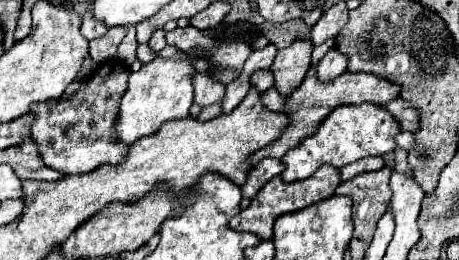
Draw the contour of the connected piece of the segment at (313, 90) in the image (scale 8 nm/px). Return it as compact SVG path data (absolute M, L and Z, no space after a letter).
M310 69L310 71L306 73L302 85L300 85L296 91L292 91L292 93L286 97L286 101L284 101L284 113L290 117L290 123L288 123L288 127L284 129L282 137L278 137L278 139L272 141L270 145L266 145L266 147L258 149L256 153L252 153L252 155L248 157L248 163L250 163L250 165L256 165L256 163L258 163L260 159L264 159L264 157L276 157L276 159L280 159L290 147L298 145L304 137L312 135L314 129L320 125L320 121L322 121L334 107L338 107L338 105L348 105L348 103L354 103L354 105L362 105L362 103L384 105L384 103L392 101L394 97L398 97L398 93L400 93L400 87L398 87L398 85L394 85L394 83L390 83L390 81L384 81L384 79L380 79L380 77L372 75L372 73L350 73L350 71L346 71L346 73L342 73L340 77L328 81L328 83L320 83L320 81L316 79L316 71Z

